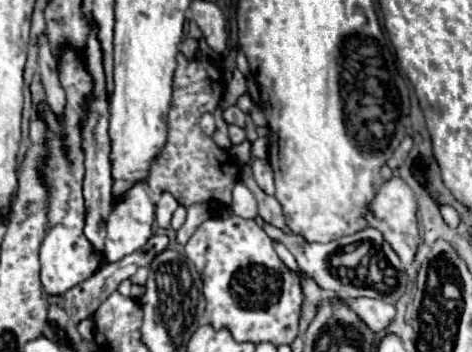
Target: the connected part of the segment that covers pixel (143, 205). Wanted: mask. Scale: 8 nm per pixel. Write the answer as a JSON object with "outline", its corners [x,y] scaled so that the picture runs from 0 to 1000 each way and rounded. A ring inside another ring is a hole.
{"outline":[[[305,514],[284,520],[275,537],[267,537],[254,560],[242,565],[237,577],[237,616],[229,616],[229,668],[225,668],[225,702],[220,702],[220,736],[225,741],[250,741],[288,707],[305,702],[322,668],[322,634],[326,634],[326,577],[318,565],[314,531]],[[254,565],[254,571],[250,571]],[[263,565],[263,571],[258,571]]]}

